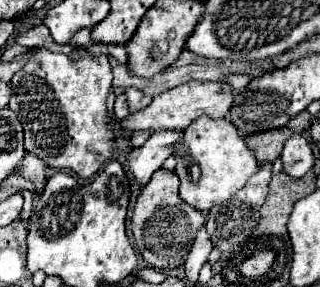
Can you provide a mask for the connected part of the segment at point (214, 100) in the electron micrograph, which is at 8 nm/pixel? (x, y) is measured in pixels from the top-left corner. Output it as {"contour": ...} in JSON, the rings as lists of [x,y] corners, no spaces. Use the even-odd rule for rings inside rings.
{"contour":[[[187,82],[173,90],[167,90],[153,98],[153,102],[123,120],[117,120],[121,132],[137,132],[137,130],[185,130],[195,118],[207,114],[211,118],[227,118],[233,104],[233,90],[225,82]]]}

